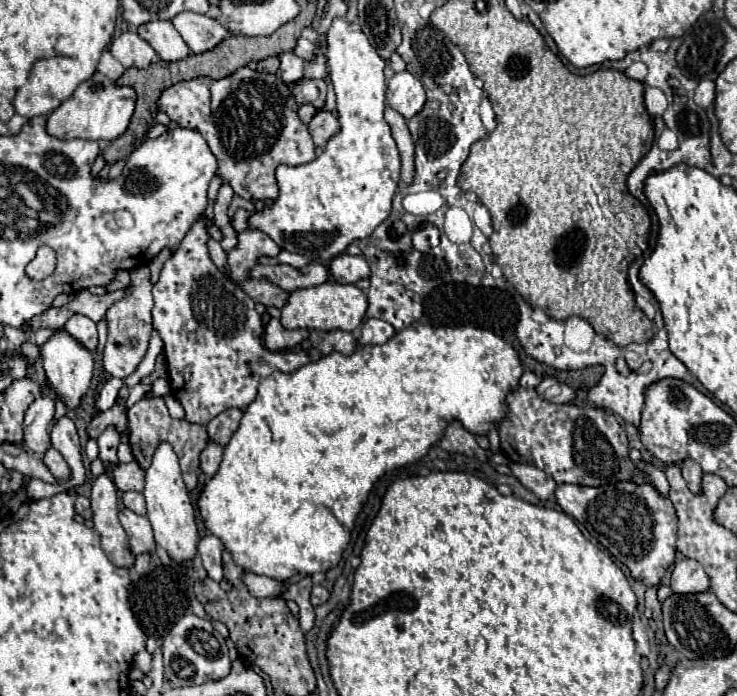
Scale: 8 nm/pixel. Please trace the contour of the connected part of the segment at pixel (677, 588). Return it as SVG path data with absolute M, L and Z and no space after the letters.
M683 558L675 562L671 572L671 590L675 594L697 594L709 590L709 578L701 564L691 558Z

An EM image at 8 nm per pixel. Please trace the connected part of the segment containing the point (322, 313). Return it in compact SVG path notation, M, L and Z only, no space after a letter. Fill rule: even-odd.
M325 282L321 286L291 292L289 304L285 304L285 308L281 308L281 324L289 330L307 328L307 330L323 330L323 332L329 332L329 330L353 332L357 326L361 326L367 306L369 306L369 302L357 286Z

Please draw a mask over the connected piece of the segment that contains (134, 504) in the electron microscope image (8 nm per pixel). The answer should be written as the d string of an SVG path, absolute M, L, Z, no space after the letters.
M125 492L121 500L123 500L125 508L129 508L131 512L145 516L145 496L141 492Z

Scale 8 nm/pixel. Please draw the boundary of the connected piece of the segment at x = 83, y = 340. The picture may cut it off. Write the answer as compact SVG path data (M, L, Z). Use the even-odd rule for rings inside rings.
M71 316L67 320L67 324L63 326L63 330L69 336L73 336L89 352L95 350L95 346L97 346L97 326L89 318L85 318L85 316Z

